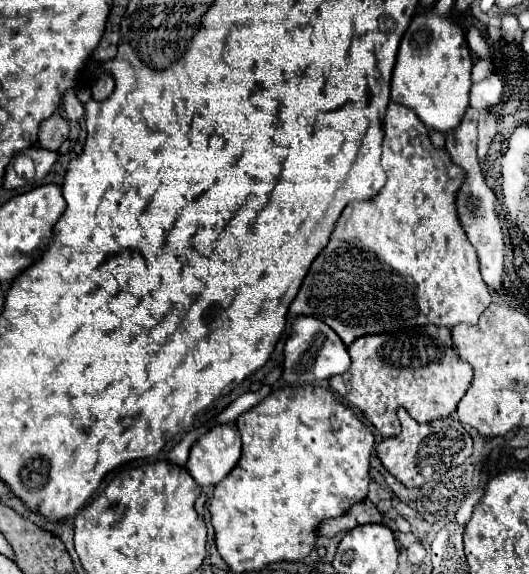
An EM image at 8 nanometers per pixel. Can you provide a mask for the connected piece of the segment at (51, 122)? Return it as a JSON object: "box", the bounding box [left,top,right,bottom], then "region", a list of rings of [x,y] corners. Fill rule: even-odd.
{"box":[39,116,69,150],"region":[[[49,116],[39,126],[39,144],[45,150],[57,150],[69,136],[69,124],[63,116]]]}

